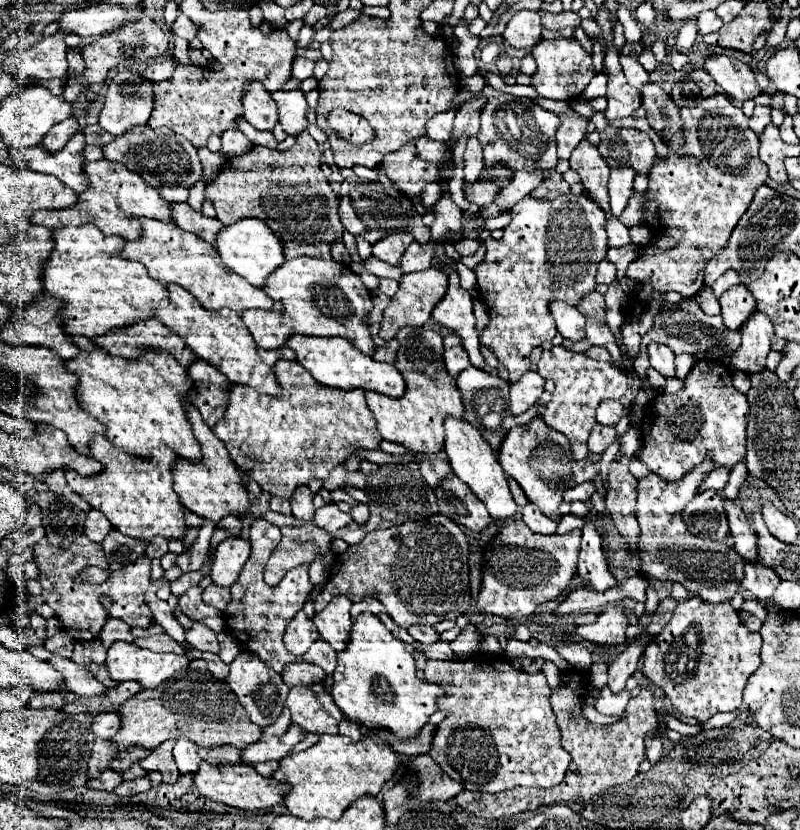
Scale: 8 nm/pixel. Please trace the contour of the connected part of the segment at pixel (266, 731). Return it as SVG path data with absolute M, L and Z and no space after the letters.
M284 709L284 711L282 711L282 717L280 717L280 719L278 719L274 725L263 728L262 737L275 735L282 736L284 733L286 733L288 725L290 725L290 711L288 711L288 709Z

